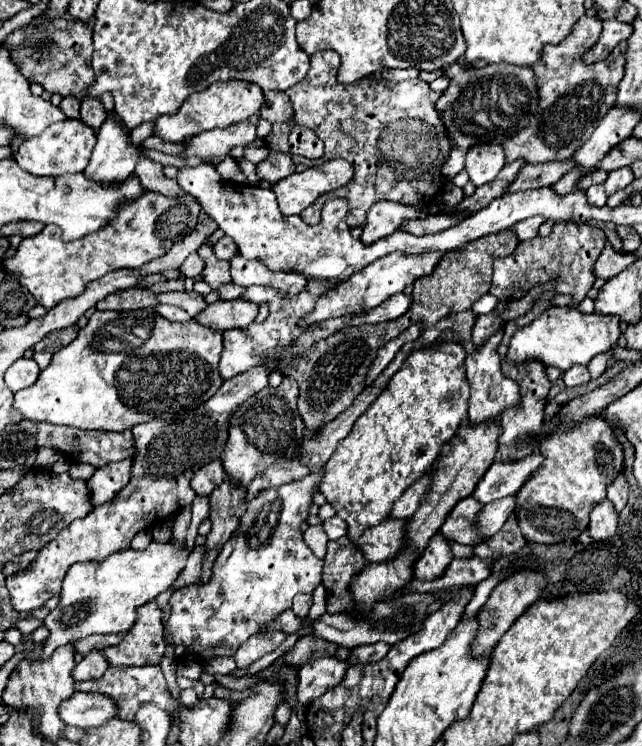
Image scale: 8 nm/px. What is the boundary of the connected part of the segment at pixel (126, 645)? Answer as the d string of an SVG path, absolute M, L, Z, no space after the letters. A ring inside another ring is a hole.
M156 600L138 608L138 620L132 630L124 636L118 646L104 648L102 654L110 666L146 666L160 664L166 644L164 644L162 610Z

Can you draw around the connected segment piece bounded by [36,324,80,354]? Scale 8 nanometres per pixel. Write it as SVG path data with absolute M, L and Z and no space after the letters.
M72 324L72 326L64 328L64 330L50 332L48 336L44 336L44 340L40 342L40 346L36 346L36 348L42 348L44 352L56 354L60 348L68 346L68 344L70 344L70 340L74 340L74 338L78 336L78 330L80 330L80 328L78 328L76 324Z

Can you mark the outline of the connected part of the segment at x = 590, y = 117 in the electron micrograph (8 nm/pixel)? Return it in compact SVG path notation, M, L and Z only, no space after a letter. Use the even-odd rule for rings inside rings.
M584 15L576 22L572 36L568 36L564 44L544 48L542 58L536 62L540 106L536 116L532 116L532 124L504 142L506 162L514 162L518 158L524 158L528 164L568 160L592 136L596 124L600 124L606 112L614 106L618 84L624 78L626 40L622 40L608 58L596 64L580 62L580 54L594 46L601 31L602 22L599 17Z

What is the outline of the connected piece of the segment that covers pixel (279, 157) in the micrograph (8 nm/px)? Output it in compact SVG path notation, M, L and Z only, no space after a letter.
M272 150L268 154L266 160L262 160L258 166L256 166L256 176L260 180L266 180L270 184L276 184L278 180L290 176L292 172L296 172L296 164L292 162L292 158L284 152L278 152L278 150Z

